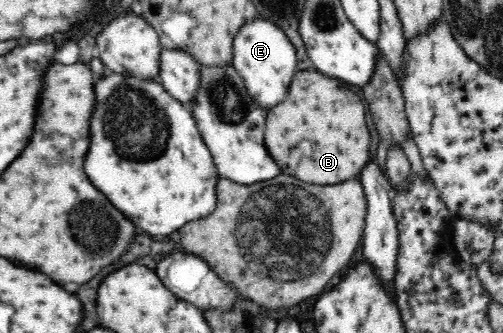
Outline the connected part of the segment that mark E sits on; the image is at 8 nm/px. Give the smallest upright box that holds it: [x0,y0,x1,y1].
[233,21,297,112]

